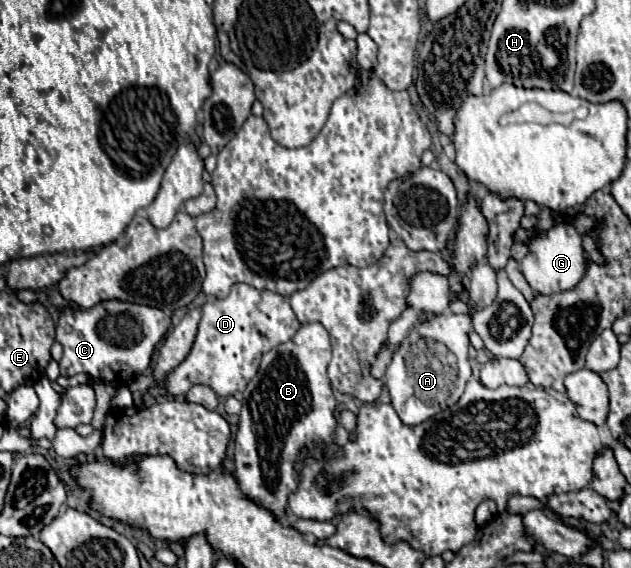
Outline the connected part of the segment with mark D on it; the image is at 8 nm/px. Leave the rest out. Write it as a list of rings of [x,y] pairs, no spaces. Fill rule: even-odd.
[[[233,284],[227,298],[211,298],[201,306],[201,320],[195,342],[187,358],[175,366],[165,378],[165,394],[185,394],[191,384],[207,384],[219,398],[241,394],[255,376],[261,356],[275,344],[289,340],[299,330],[299,320],[289,306],[287,296],[259,290],[259,298],[251,294],[249,284]]]

